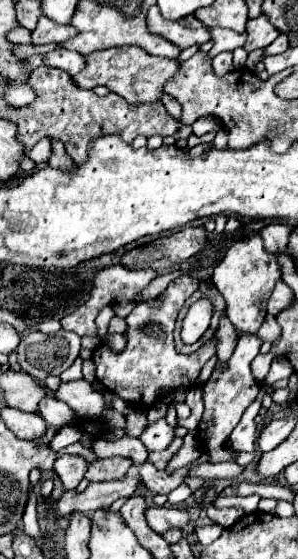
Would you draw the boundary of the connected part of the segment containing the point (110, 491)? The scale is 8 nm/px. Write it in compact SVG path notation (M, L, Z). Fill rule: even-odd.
M127 474L123 480L111 482L91 482L87 490L67 490L61 498L53 504L55 514L71 514L71 512L85 512L93 514L97 508L111 508L111 504L119 498L131 498L135 490L141 486L141 478L137 474Z

